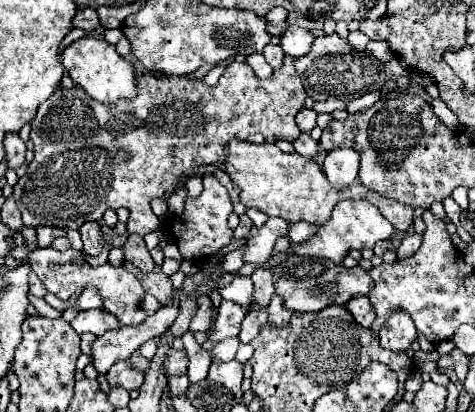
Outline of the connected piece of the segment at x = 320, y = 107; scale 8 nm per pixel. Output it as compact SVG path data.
M333 97L331 100L323 100L323 102L315 102L313 108L317 110L317 114L323 114L323 112L333 112L333 110L345 110L347 102L343 100L337 100Z

